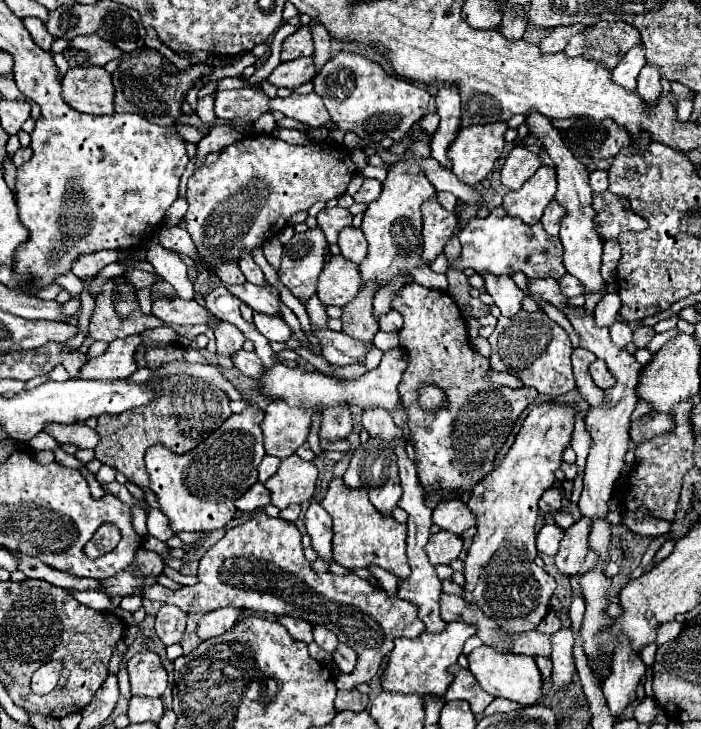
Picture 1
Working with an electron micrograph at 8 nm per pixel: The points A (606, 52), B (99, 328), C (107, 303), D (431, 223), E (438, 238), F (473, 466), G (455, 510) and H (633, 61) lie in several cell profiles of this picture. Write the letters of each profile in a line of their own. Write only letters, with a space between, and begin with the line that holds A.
A
B C
D E
F
G
H

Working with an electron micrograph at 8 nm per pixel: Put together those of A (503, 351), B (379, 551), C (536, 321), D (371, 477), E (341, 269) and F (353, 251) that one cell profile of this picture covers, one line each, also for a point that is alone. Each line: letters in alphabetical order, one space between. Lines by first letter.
A C
B
D
E
F

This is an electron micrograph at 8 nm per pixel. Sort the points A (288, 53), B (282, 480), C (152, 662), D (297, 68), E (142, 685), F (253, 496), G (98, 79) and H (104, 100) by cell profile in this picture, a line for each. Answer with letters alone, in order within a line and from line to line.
A
B
C E
D
F
G H

